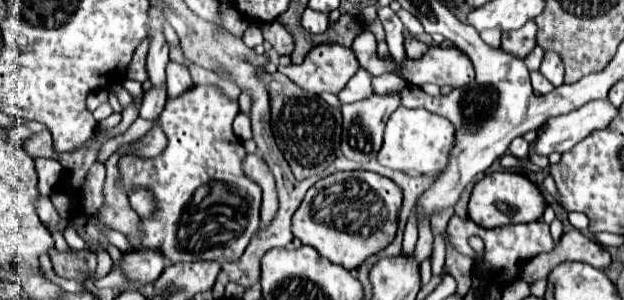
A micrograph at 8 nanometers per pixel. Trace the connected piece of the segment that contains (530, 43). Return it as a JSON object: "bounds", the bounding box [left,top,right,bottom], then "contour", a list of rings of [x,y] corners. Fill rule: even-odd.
{"bounds":[502,21,536,59],"contour":[[[530,21],[518,31],[502,33],[502,49],[518,59],[524,59],[536,47],[536,23]]]}

